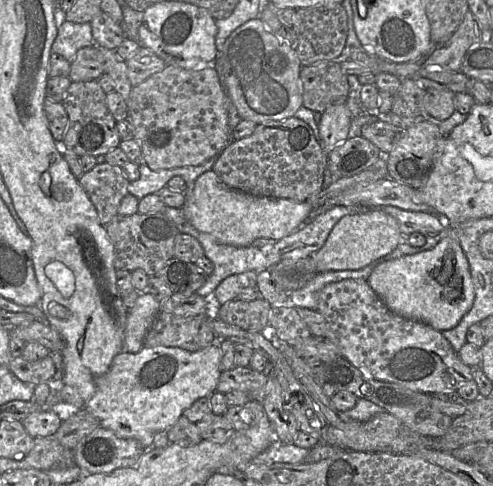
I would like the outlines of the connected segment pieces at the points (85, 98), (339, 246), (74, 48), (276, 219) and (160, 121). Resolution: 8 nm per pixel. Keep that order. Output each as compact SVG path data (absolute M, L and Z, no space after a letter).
M97 80L70 84L61 102L68 115L68 127L64 135L68 152L78 157L84 155L96 157L119 147L121 138L116 129L117 121L107 107L106 95Z
M380 209L342 217L331 230L325 244L311 255L317 273L358 270L391 253L401 242L397 221Z
M64 21L57 29L57 36L51 46L51 53L63 56L72 62L79 49L94 45L91 23Z
M211 169L196 179L191 195L185 196L182 210L197 230L212 235L223 244L246 247L257 238L277 241L294 233L308 222L312 205L306 201L254 196L230 188Z
M204 64L193 70L167 65L140 84L133 86L126 102L133 138L141 148L144 162L151 170L198 166L219 155L233 140L225 108L225 96L217 71Z

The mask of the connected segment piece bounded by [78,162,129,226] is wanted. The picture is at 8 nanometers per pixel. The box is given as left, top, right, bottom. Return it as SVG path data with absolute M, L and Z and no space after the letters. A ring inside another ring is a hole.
M106 162L96 164L78 179L95 206L100 223L105 226L118 214L118 208L128 194L129 181L122 168Z

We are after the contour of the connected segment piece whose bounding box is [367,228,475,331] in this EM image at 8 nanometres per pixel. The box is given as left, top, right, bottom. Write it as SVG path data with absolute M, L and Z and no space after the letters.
M452 228L448 236L432 249L378 264L371 272L367 283L391 312L427 324L437 331L454 328L471 309L475 297L469 264Z

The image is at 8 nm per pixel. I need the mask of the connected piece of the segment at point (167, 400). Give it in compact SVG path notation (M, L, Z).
M214 337L212 345L195 352L178 347L145 345L137 353L121 351L114 357L109 370L95 378L95 391L83 408L99 420L100 427L111 430L120 438L136 439L145 451L154 450L152 444L157 433L166 432L196 400L210 397L216 391L222 373L220 344L219 339Z

